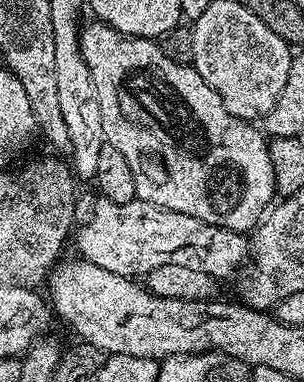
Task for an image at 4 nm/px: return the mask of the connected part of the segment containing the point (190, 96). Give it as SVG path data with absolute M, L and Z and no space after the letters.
M97 19L91 21L91 25L83 24L80 29L84 63L88 63L88 71L92 75L92 87L96 87L96 103L100 103L100 119L104 123L106 144L116 147L116 151L122 152L124 160L131 165L132 175L136 175L137 200L147 201L156 207L164 207L168 211L176 211L180 215L192 215L192 219L200 219L209 225L224 227L233 233L245 234L247 231L253 230L261 222L267 210L271 208L276 197L270 147L263 130L257 124L232 115L228 111L228 107L224 107L224 99L220 99L220 95L216 95L216 91L212 91L212 87L208 87L208 83L204 83L201 75L194 70L193 64L174 62L165 54L157 40L148 37L125 37L112 26L105 25L103 21Z

